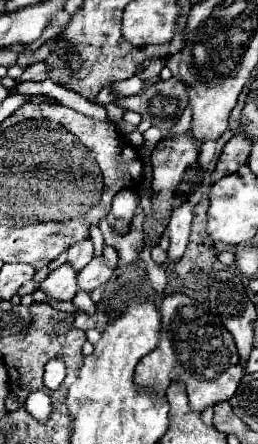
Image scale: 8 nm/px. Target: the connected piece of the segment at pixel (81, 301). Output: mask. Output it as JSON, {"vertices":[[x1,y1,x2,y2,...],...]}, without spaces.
{"vertices":[[79,292,75,298,73,298,73,304,79,308,79,310,85,310,89,316,93,316,97,312,97,306,93,304,91,296,87,292]]}

